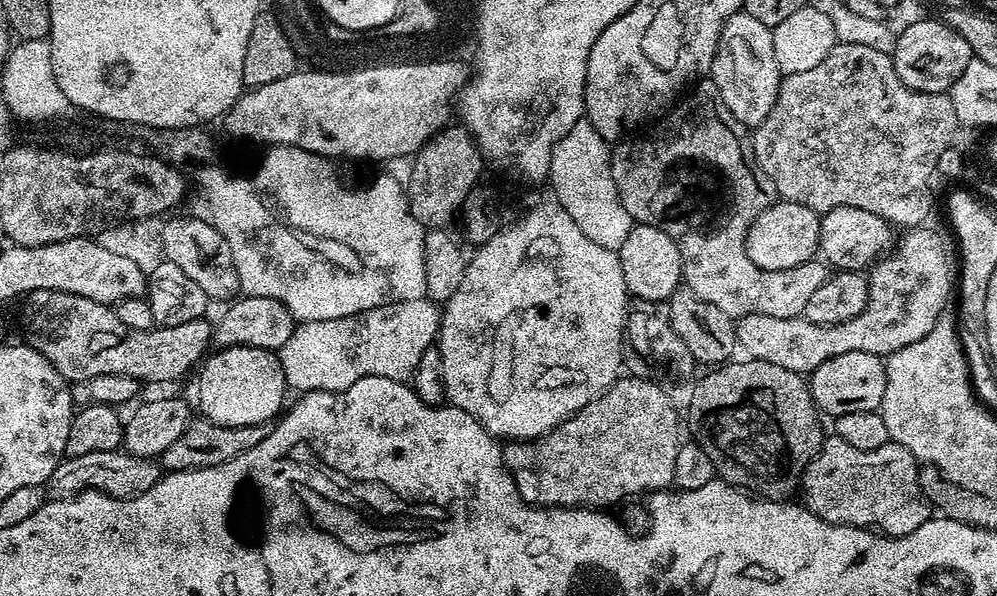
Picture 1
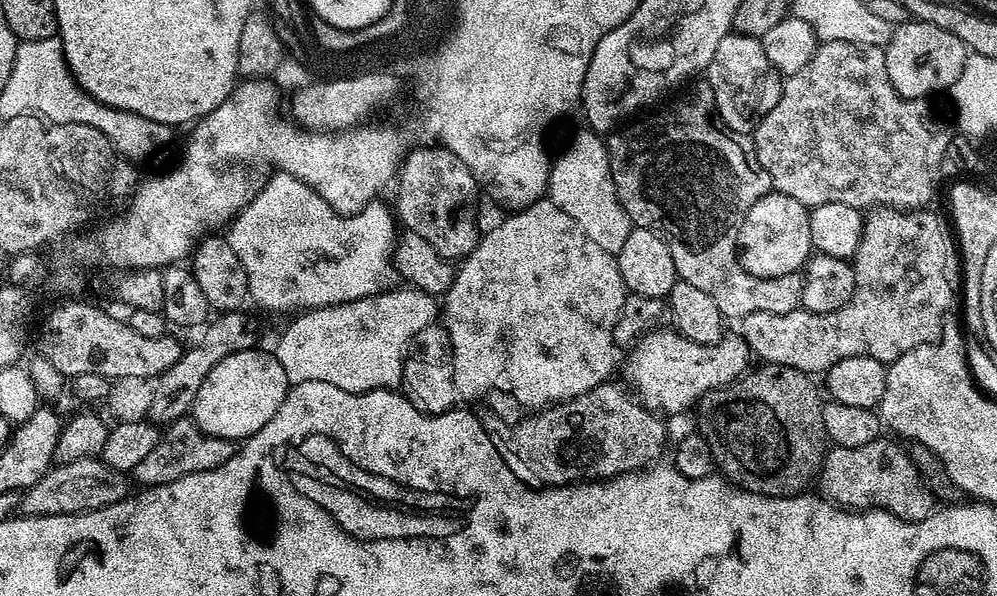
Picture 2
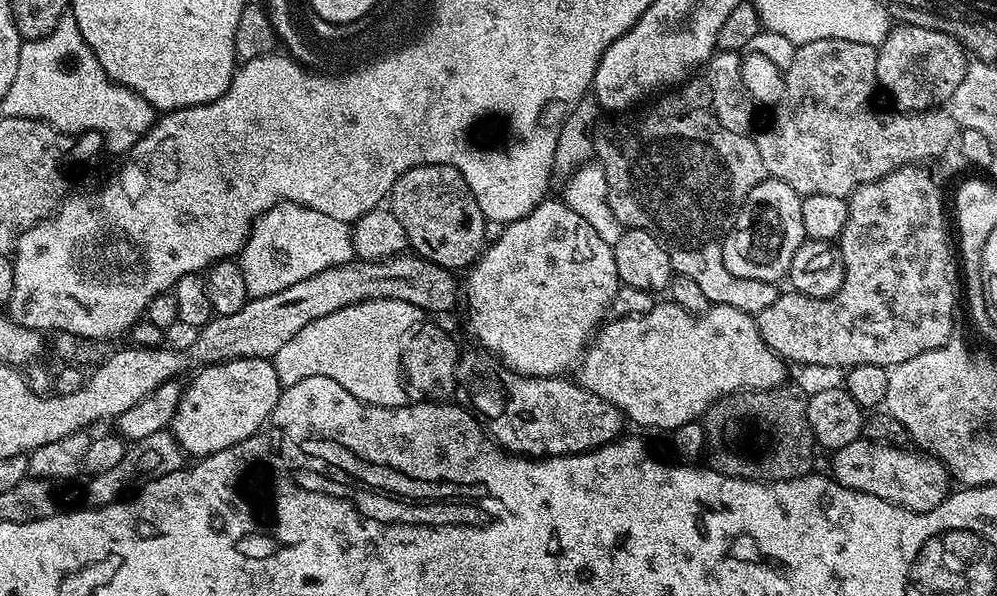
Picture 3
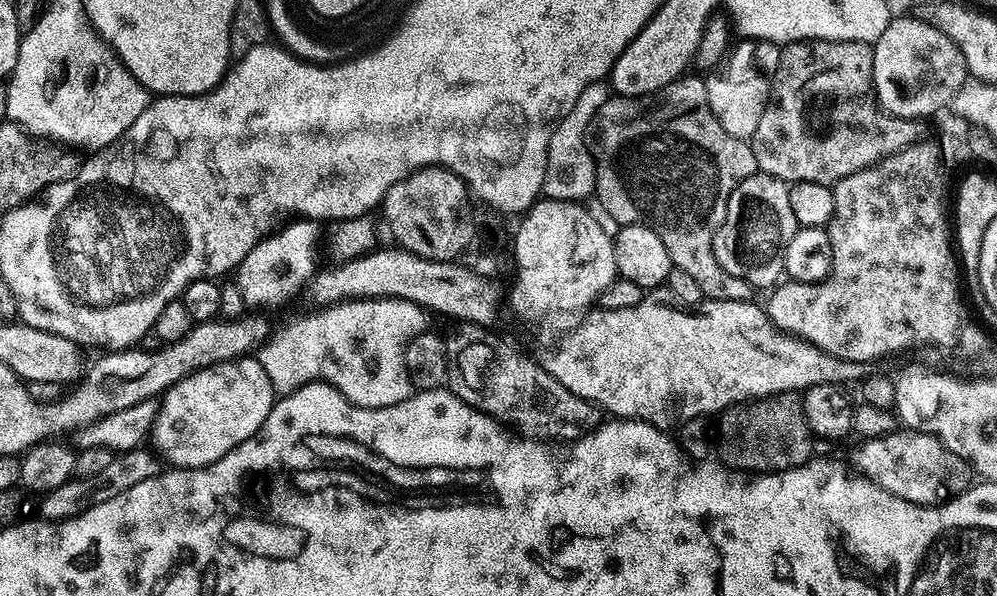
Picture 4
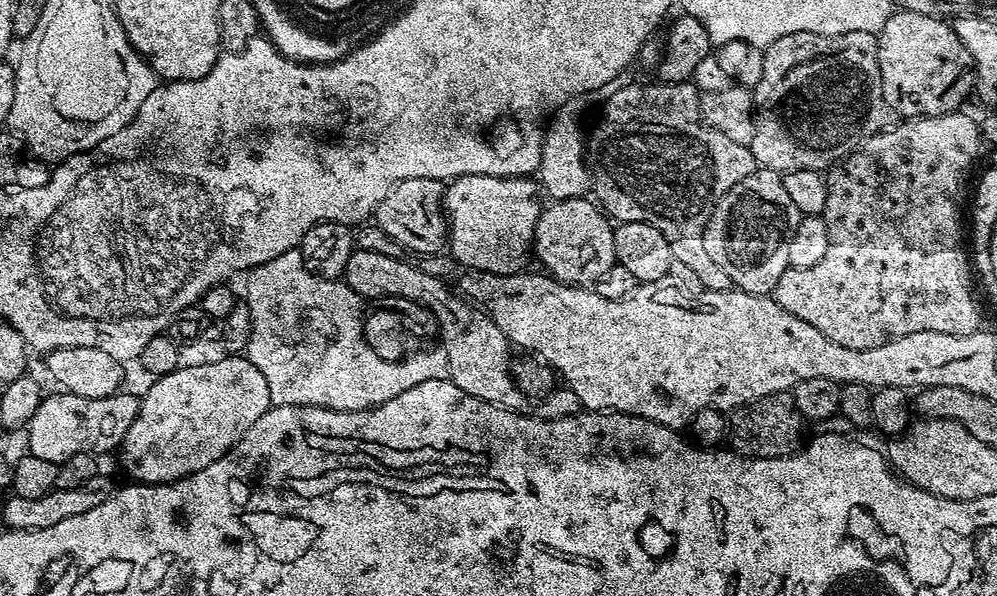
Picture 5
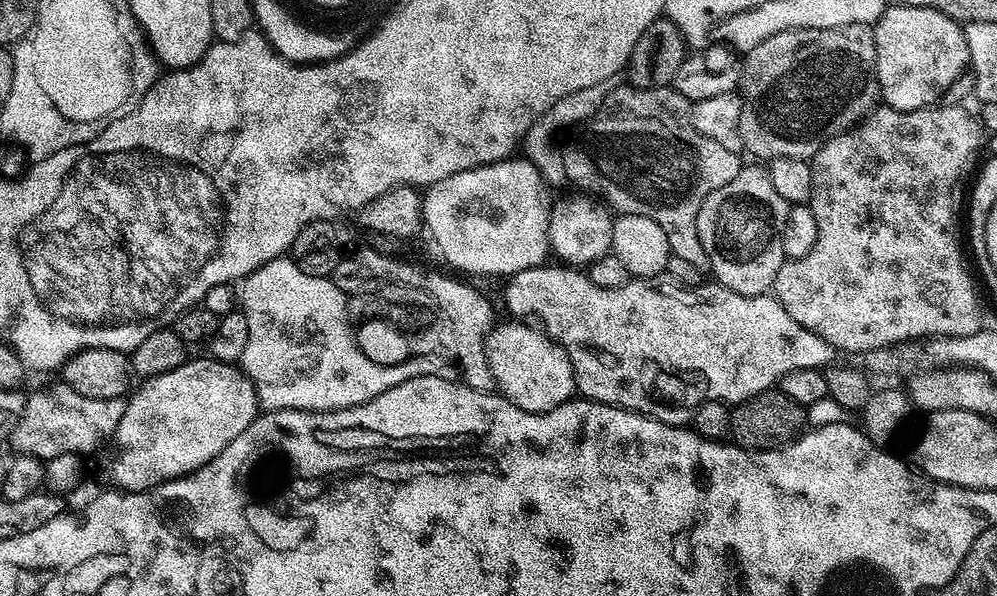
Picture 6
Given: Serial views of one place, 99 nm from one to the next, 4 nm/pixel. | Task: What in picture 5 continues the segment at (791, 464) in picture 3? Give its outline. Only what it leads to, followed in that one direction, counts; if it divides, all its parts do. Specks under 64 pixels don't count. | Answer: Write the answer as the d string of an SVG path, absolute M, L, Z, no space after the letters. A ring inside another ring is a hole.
M775 392L731 409L727 422L727 443L731 451L740 456L790 456L793 452L801 451L806 440L804 416L798 406L794 406L791 394L783 392Z

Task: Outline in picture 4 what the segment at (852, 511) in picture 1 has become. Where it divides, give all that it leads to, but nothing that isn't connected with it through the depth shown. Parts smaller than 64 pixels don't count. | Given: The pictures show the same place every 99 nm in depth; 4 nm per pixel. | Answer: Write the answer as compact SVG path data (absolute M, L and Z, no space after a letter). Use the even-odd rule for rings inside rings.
M897 430L882 438L864 440L857 446L852 460L859 475L882 486L882 490L890 490L890 494L915 504L946 504L952 497L961 496L974 480L974 473L965 460L925 432Z

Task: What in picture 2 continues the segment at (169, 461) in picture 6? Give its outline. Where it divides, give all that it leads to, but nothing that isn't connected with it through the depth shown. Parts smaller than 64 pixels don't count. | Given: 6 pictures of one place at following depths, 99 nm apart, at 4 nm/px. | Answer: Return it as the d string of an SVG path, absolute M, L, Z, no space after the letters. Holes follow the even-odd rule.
M251 348L230 354L230 358L222 358L222 362L218 362L218 366L214 366L214 370L210 370L210 374L206 374L198 386L190 416L206 434L243 442L262 430L270 418L277 416L276 411L278 406L282 406L290 383L279 364L279 358L271 351L260 351Z

